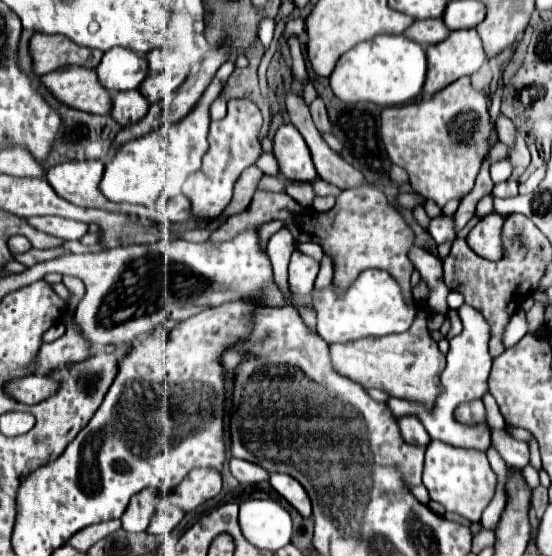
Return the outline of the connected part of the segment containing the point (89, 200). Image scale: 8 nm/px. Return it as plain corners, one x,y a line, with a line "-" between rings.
68,161
50,167
46,179
52,185
52,189
60,193
60,197
72,201
74,205
122,211
122,205
108,201
100,193
98,183
102,179
102,173
104,173
102,161

